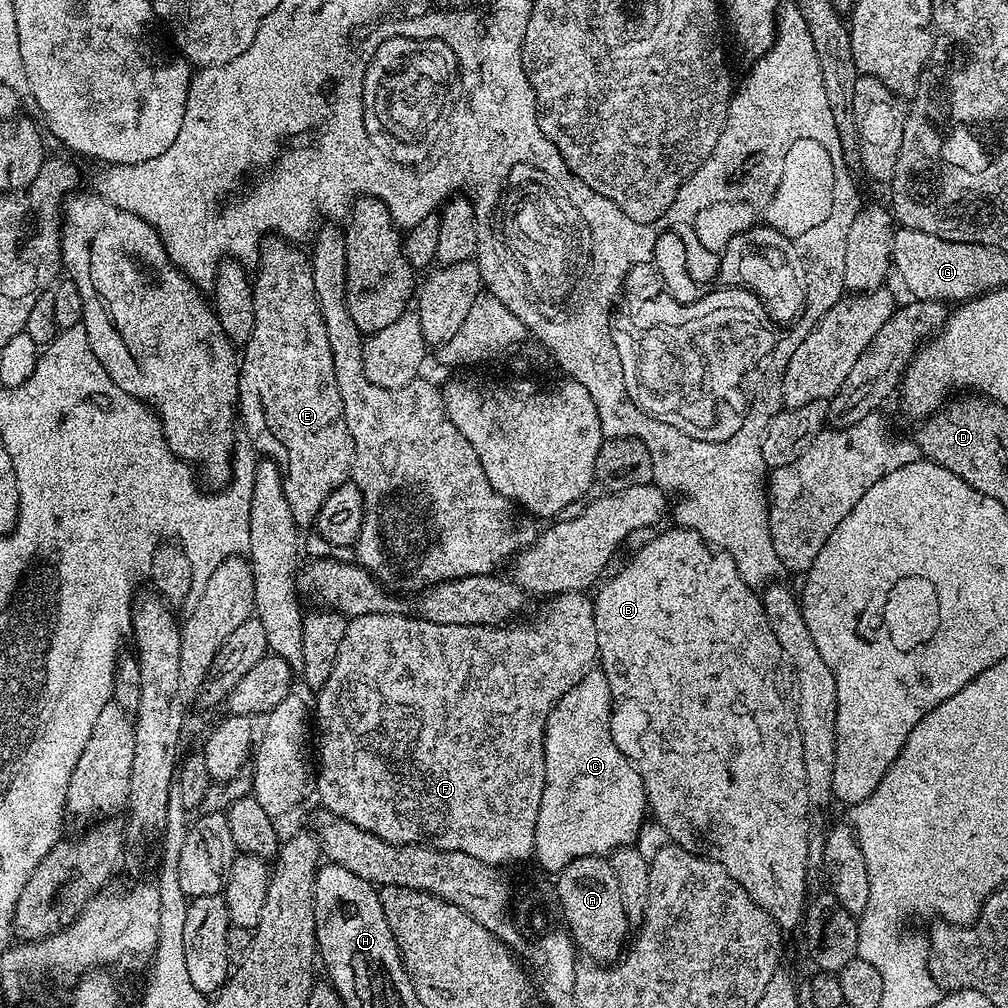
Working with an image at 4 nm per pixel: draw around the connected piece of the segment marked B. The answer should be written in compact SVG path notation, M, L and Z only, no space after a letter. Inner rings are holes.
M679 526L673 529L672 540L668 536L654 537L641 552L633 554L632 561L617 576L610 577L608 581L605 579L594 592L592 605L600 651L598 664L610 682L612 700L620 700L620 708L612 708L612 737L618 750L622 750L622 754L626 754L639 770L651 819L665 828L669 841L721 864L726 874L730 874L730 878L734 878L738 886L742 886L742 890L746 890L746 894L762 906L762 910L776 919L781 933L788 934L801 927L809 895L808 812L812 808L806 790L806 765L802 763L797 720L794 719L796 703L790 702L786 675L788 659L784 657L782 646L778 646L778 638L764 612L763 599L745 582L742 574L738 574L734 558L713 550L708 541L694 530Z

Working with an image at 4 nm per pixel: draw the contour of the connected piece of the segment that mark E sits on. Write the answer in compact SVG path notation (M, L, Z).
M269 234L260 241L260 259L258 267L254 272L254 283L252 286L252 297L254 298L254 334L247 344L242 348L242 359L239 361L240 377L238 378L238 390L240 391L240 402L238 405L238 416L242 421L242 432L250 441L253 448L260 454L272 454L276 444L284 451L282 459L282 490L286 494L286 502L290 502L290 514L294 514L297 525L315 525L316 515L322 510L322 506L338 486L349 483L352 475L352 460L354 458L354 442L350 438L350 430L346 426L346 418L342 410L342 394L338 394L338 382L334 378L334 358L330 350L330 341L326 339L326 322L322 318L322 310L316 301L314 290L314 274L312 273L312 261L307 255L299 252L295 243L289 242L279 234Z

